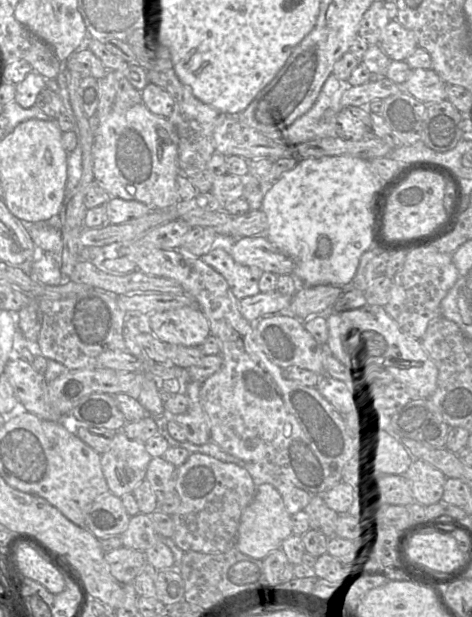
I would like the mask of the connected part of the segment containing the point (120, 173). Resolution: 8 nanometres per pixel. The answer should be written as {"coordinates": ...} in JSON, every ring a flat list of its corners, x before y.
{"coordinates":[[142,102,124,111,112,110,95,130,94,181,111,199,136,200,151,210,167,209,180,201,178,142,169,119,152,113]]}

